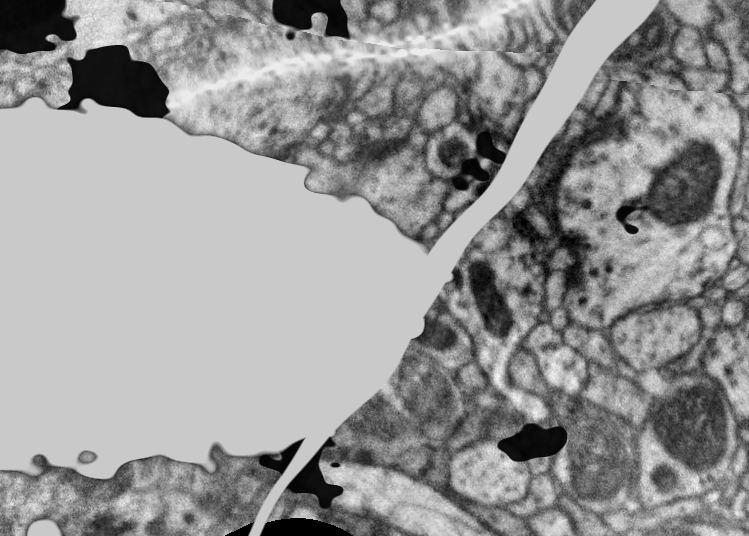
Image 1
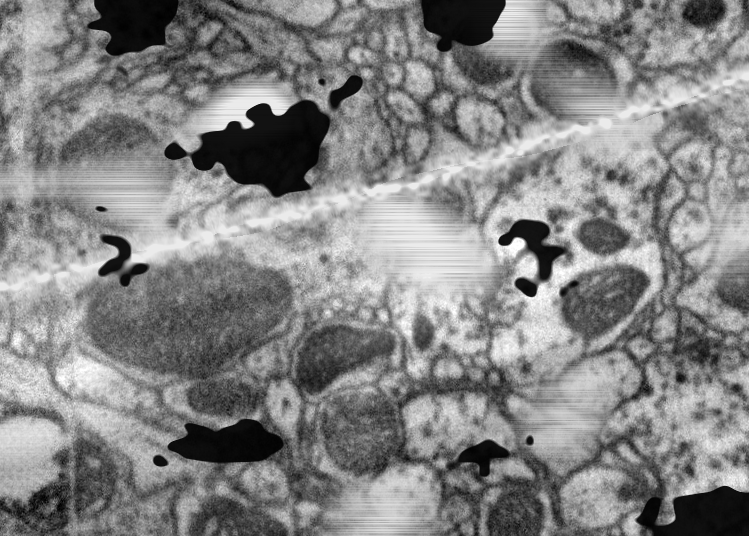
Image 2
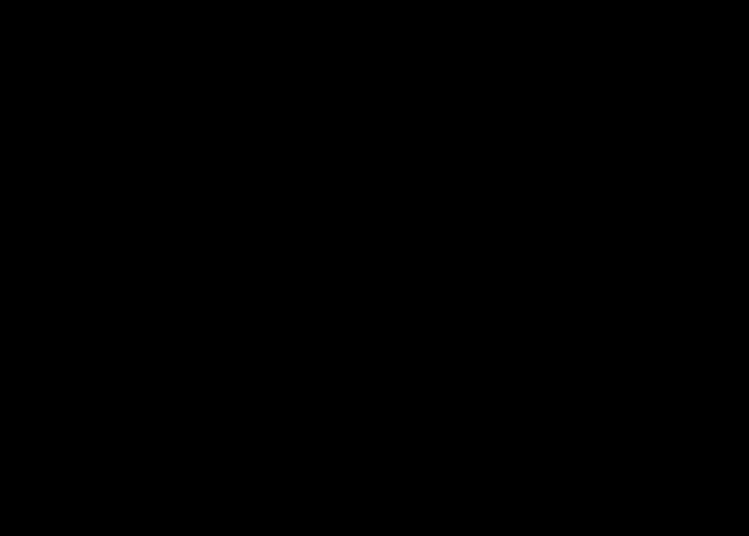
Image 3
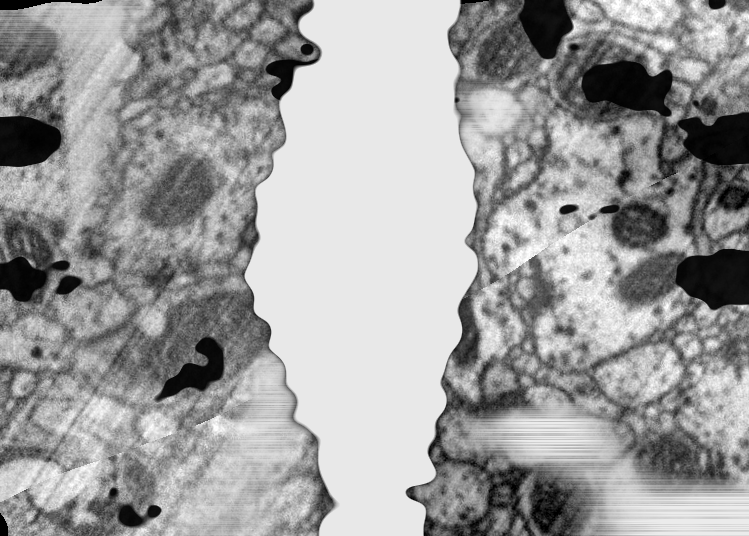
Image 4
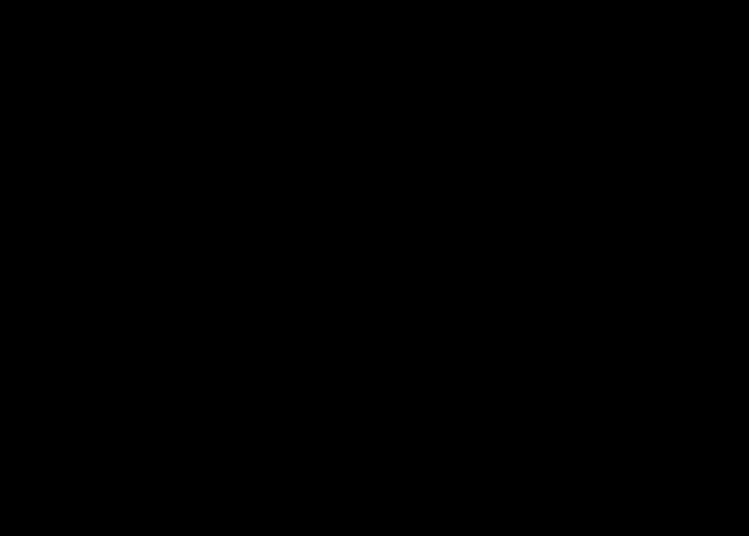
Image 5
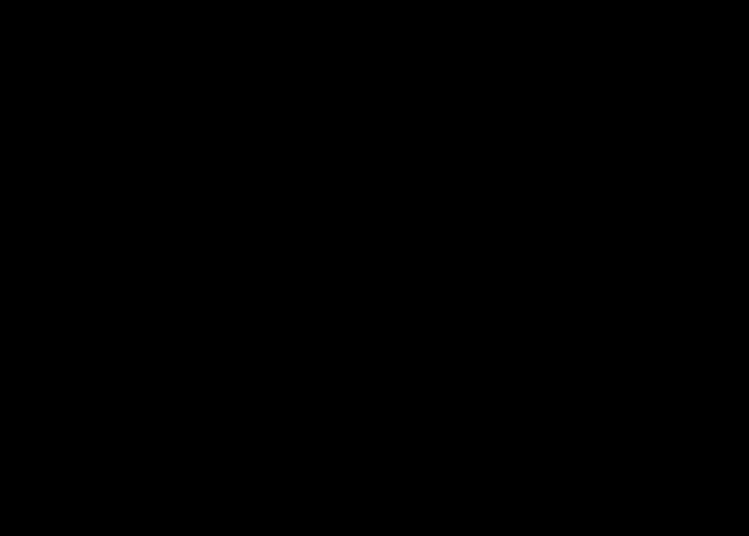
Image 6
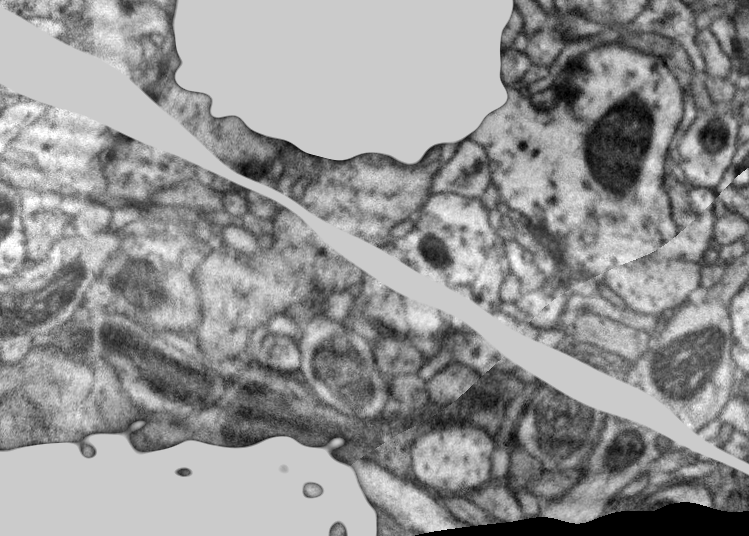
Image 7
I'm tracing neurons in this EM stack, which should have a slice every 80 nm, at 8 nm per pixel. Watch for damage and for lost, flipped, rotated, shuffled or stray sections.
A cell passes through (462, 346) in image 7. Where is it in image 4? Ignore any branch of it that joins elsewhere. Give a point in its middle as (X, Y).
(554, 403)

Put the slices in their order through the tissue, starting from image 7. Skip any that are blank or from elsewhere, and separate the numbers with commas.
7, 1, 4, 2

